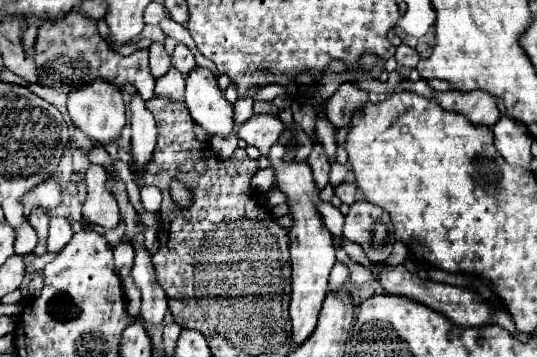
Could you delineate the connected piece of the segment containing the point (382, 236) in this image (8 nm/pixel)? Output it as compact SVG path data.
M355 201L351 205L345 217L343 235L349 241L359 243L371 261L385 261L389 251L385 253L381 247L385 241L395 241L389 213L369 201Z

